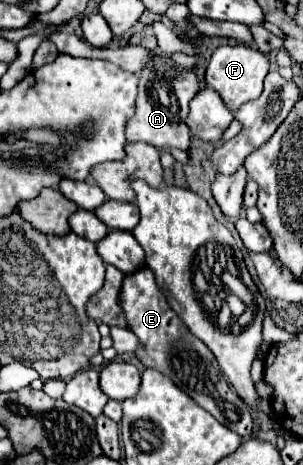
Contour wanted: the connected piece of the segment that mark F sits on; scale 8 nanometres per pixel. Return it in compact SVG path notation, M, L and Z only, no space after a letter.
M246 44L220 46L220 48L214 50L214 54L208 62L206 84L212 86L220 94L220 98L224 100L224 104L230 112L236 112L244 102L254 100L262 94L262 82L268 74L268 68L270 68L268 56L262 54L254 46L246 46Z

